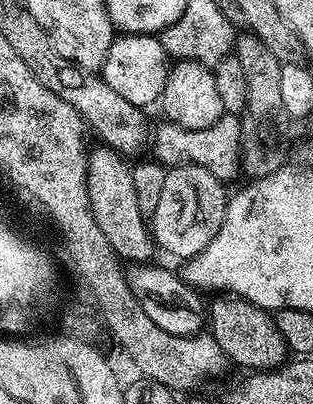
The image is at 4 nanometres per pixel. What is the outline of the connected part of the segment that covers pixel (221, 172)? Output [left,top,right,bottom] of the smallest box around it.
[153,112,240,183]

